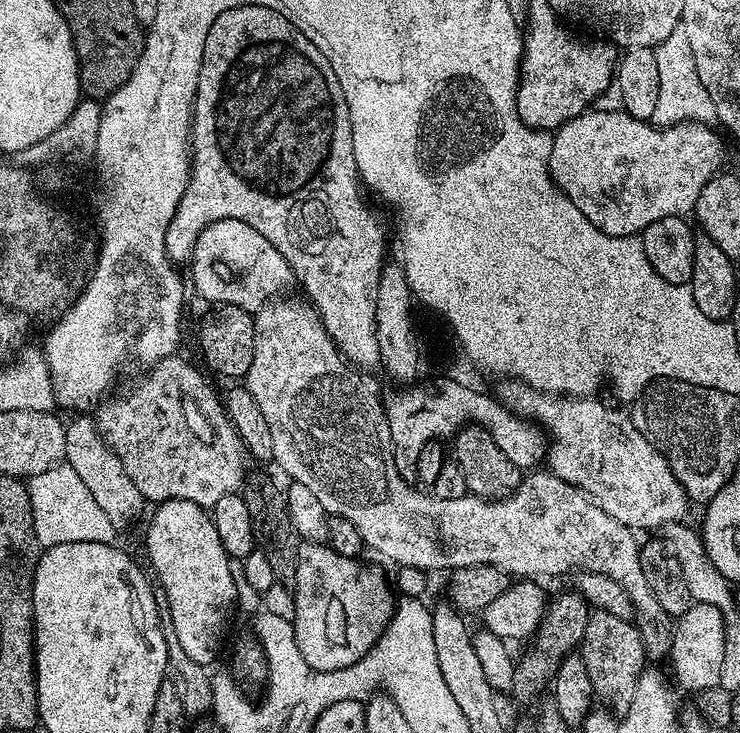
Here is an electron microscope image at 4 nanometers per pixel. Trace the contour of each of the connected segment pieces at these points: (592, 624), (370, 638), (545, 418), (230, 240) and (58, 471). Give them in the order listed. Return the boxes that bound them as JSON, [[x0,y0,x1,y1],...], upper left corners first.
[[578,611,646,717],[292,543,394,672],[498,379,690,529],[190,218,294,314],[27,462,110,549]]

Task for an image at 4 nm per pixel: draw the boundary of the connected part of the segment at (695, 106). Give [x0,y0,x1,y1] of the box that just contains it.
[651,28,717,127]

